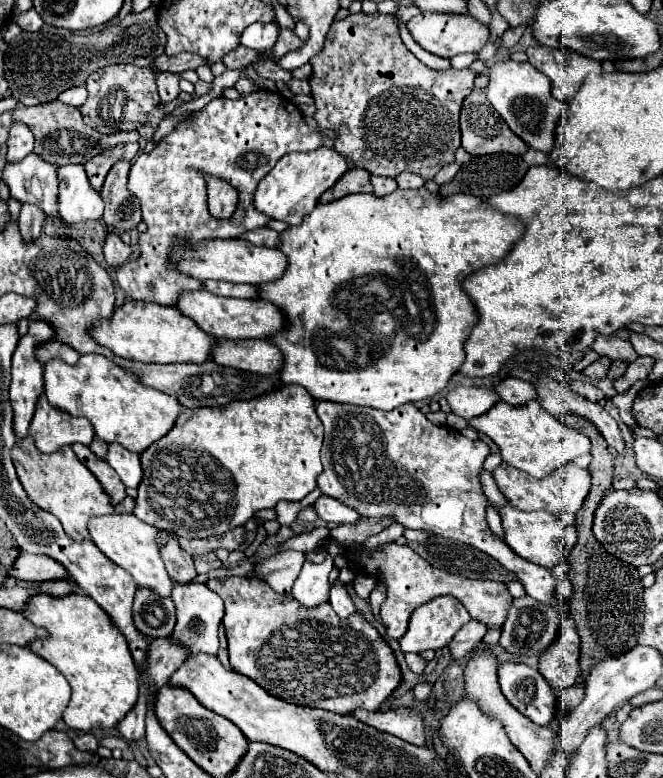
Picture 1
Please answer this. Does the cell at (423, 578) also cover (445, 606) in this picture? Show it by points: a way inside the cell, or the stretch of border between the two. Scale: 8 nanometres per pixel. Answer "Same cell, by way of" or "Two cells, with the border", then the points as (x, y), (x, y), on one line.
Two cells, with the border (399, 640), (407, 631), (411, 613), (417, 607), (432, 601), (435, 597), (445, 595), (455, 597), (467, 609), (471, 619)

